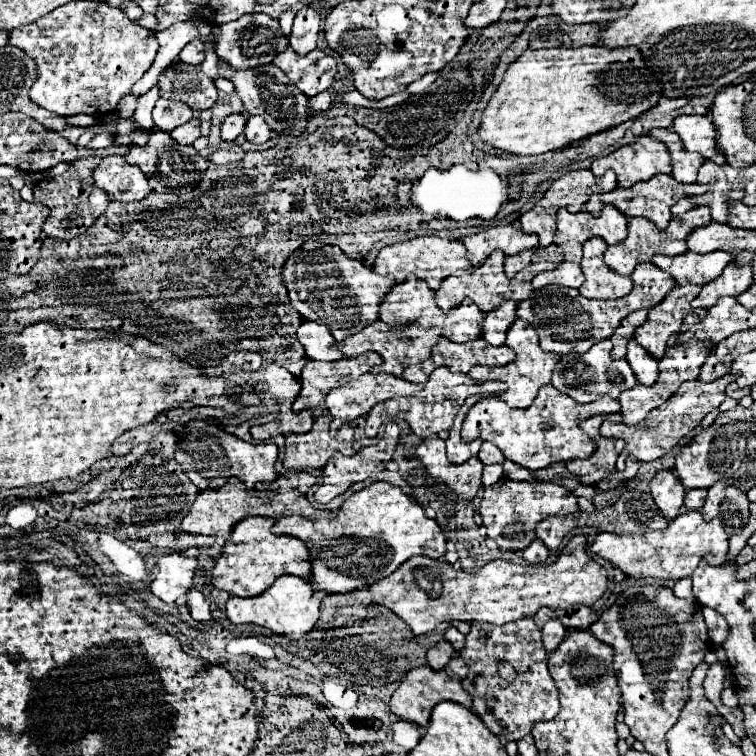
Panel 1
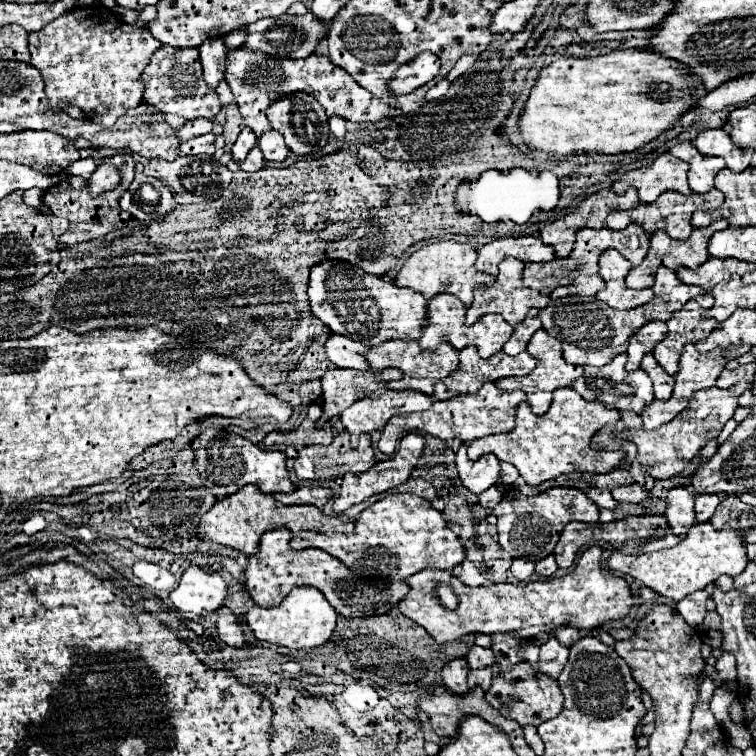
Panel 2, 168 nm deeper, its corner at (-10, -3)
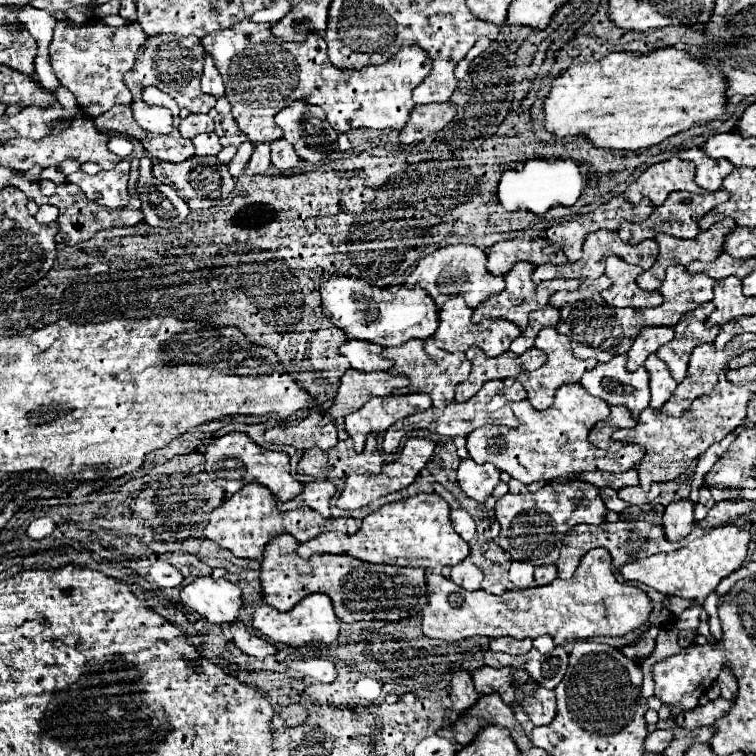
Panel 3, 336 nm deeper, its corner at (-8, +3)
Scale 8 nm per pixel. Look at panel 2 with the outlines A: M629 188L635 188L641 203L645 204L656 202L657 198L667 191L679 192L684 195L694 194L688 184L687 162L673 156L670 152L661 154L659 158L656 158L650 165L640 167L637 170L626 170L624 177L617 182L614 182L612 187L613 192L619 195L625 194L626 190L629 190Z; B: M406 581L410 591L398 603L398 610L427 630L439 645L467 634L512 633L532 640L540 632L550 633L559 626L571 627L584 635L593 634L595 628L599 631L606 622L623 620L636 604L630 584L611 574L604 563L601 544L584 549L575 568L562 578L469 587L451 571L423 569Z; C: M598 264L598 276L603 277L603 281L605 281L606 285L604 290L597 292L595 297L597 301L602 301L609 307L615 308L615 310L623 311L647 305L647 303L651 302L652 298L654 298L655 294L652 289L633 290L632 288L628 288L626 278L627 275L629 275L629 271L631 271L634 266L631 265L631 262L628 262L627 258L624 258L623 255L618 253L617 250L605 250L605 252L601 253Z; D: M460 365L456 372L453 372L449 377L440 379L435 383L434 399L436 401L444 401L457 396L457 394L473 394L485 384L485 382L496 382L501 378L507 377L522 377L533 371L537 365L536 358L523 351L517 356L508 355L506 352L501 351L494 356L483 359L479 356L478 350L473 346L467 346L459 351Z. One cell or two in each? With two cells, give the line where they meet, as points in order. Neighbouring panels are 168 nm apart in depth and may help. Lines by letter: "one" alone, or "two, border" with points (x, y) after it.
A: one
B: one
C: one
D: one

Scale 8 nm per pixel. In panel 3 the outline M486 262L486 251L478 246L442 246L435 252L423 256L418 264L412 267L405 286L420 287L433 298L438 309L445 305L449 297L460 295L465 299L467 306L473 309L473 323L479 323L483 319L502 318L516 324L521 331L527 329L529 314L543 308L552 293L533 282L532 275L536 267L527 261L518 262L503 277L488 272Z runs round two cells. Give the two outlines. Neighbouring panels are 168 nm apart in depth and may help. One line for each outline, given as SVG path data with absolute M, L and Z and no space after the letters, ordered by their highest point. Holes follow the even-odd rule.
M467 244L442 246L435 252L423 256L416 266L412 267L405 286L407 288L420 287L433 298L438 309L445 305L449 297L460 295L467 306L476 308L489 296L498 294L505 289L506 282L502 276L494 276L487 271L487 256L484 249Z
M527 261L518 262L518 264L512 266L509 272L503 275L503 279L506 282L505 289L498 294L489 296L487 300L482 301L473 309L471 318L473 323L479 323L483 319L502 318L516 324L521 331L527 329L529 314L543 308L548 303L549 297L552 294L549 290L533 282L532 275L535 268L533 264Z

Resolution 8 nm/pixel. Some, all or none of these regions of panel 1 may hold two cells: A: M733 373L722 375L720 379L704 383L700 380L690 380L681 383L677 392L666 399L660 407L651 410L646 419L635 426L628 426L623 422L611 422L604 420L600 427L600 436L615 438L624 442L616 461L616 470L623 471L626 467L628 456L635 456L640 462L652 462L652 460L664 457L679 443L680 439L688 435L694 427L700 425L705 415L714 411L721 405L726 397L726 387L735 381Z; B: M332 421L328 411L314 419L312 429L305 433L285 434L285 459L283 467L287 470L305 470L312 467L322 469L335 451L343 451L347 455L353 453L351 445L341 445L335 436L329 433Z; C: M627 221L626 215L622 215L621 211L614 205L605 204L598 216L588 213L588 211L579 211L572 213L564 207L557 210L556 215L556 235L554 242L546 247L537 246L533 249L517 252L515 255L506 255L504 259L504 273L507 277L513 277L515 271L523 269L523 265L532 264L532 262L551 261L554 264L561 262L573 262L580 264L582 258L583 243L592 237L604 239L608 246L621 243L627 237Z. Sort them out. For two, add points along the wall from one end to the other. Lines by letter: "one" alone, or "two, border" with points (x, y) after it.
A: one
B: one
C: one

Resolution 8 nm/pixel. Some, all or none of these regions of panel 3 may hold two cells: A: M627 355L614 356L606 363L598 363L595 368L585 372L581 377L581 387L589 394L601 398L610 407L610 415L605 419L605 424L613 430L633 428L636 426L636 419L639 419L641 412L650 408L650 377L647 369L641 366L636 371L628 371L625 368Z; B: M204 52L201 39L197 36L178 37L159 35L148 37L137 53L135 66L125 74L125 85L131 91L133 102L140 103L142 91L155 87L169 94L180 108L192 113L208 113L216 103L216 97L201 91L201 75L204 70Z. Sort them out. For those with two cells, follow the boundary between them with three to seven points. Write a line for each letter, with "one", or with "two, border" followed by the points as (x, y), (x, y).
A: two, border (609, 406), (624, 406), (635, 419)
B: one

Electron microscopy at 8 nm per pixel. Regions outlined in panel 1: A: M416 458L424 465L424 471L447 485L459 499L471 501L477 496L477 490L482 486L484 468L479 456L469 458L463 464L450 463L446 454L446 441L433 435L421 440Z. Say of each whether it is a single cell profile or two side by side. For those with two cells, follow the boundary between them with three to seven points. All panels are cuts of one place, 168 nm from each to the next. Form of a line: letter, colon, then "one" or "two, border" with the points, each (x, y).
A: one

